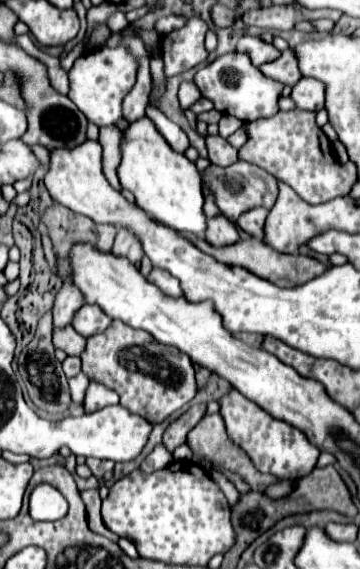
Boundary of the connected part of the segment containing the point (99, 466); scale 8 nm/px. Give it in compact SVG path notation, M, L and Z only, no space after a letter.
M92 458L86 459L86 465L92 470L93 475L95 475L99 481L99 486L103 486L105 484L105 480L103 478L103 474L107 469L114 469L115 463L110 460L99 460Z

